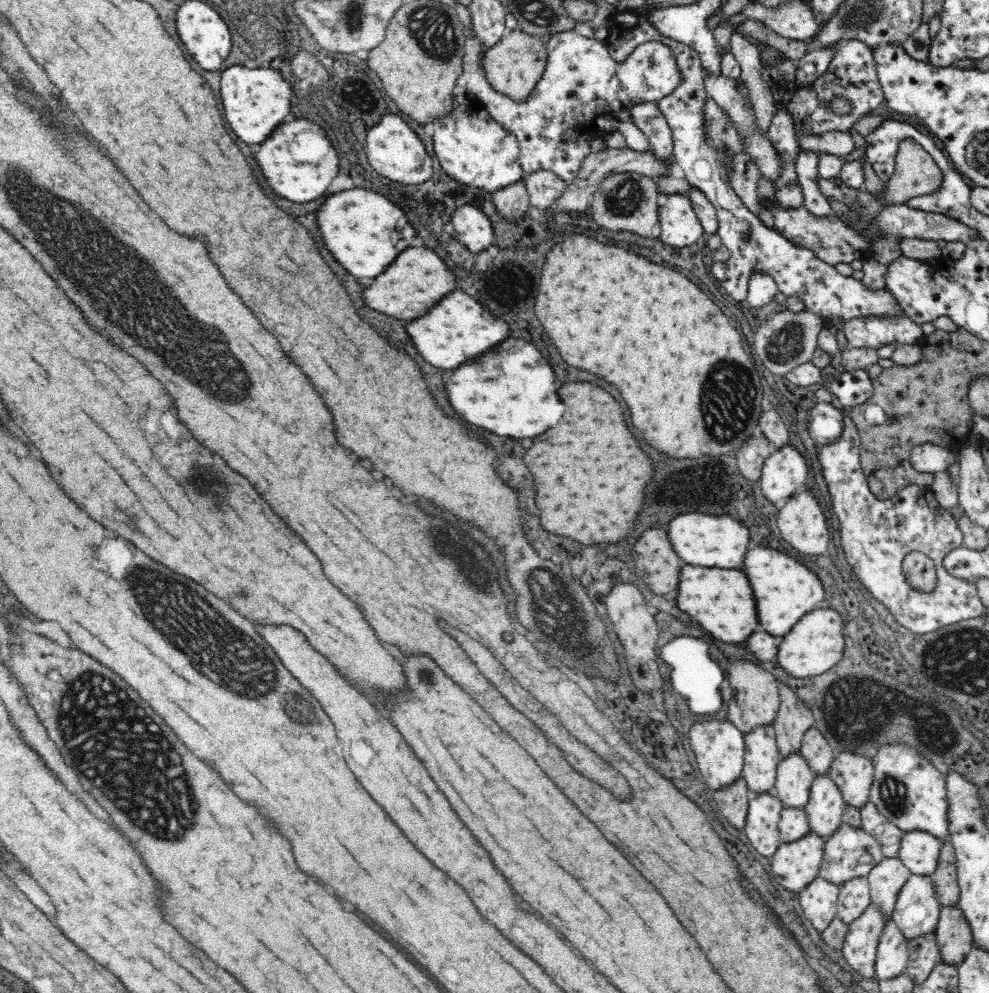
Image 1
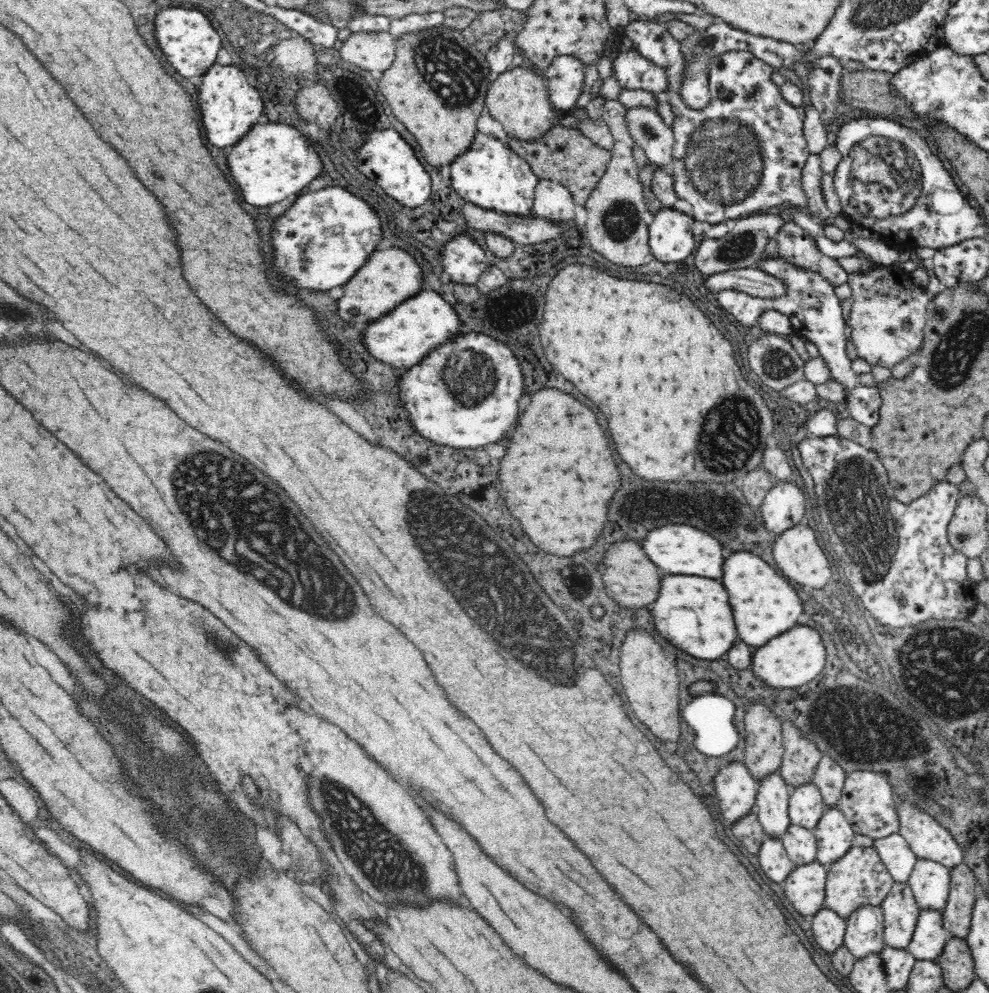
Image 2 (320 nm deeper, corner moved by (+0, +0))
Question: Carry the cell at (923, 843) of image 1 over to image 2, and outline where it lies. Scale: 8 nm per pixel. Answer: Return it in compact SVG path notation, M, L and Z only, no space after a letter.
M917 860L912 869L909 886L920 911L940 911L948 902L950 869L938 862Z

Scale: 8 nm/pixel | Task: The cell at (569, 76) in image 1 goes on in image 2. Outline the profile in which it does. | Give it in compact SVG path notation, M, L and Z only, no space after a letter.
M571 56L556 57L545 76L551 105L571 113L584 86L585 68L582 61Z

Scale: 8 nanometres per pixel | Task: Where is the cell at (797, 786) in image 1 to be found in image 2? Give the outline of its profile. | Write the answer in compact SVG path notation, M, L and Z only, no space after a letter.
M813 782L791 789L788 814L792 825L812 831L825 810L822 795Z

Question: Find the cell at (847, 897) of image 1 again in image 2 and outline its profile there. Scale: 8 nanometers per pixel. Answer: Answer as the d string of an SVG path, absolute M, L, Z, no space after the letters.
M866 905L856 909L846 922L845 946L856 960L880 955L885 946L885 919L881 907Z

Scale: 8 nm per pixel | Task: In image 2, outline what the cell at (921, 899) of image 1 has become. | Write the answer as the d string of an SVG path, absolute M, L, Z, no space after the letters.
M920 911L918 924L907 950L916 961L935 961L942 954L950 934L943 927L940 911Z

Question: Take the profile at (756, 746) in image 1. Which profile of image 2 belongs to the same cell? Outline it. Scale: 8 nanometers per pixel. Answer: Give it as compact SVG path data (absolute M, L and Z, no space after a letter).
M779 772L764 777L756 795L755 811L768 837L783 840L791 820L788 814L791 795Z

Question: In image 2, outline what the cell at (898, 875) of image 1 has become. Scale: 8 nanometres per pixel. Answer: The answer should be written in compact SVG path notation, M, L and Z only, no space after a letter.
M895 883L880 907L885 919L885 946L907 949L920 918L920 909L909 884Z

